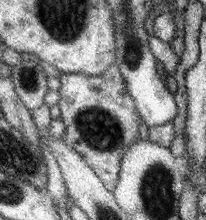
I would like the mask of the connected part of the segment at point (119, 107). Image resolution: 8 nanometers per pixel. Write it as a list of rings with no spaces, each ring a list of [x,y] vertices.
[[[114,63],[102,75],[62,73],[60,82],[58,106],[66,124],[63,141],[83,156],[105,187],[113,192],[118,186],[121,162],[140,133],[140,115],[128,91],[127,80]]]

